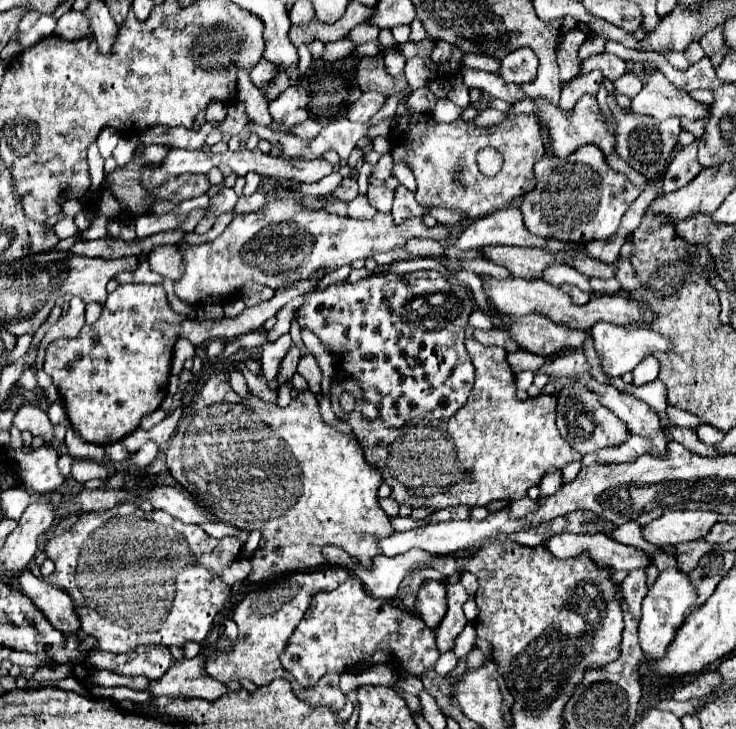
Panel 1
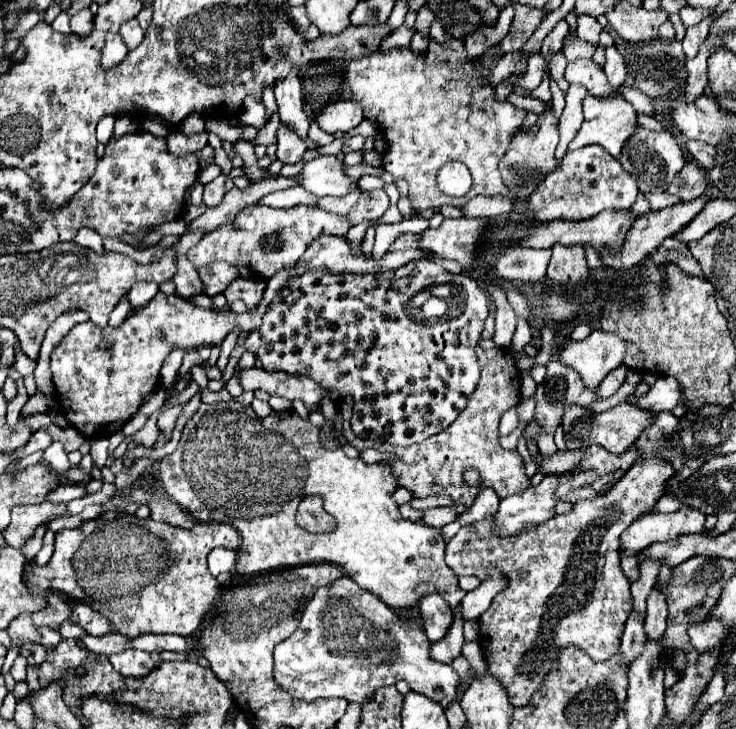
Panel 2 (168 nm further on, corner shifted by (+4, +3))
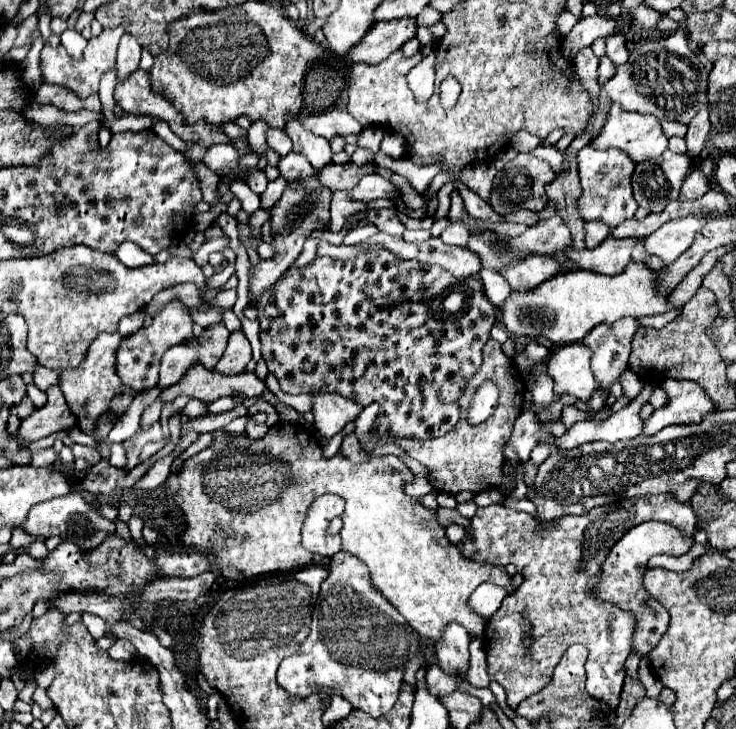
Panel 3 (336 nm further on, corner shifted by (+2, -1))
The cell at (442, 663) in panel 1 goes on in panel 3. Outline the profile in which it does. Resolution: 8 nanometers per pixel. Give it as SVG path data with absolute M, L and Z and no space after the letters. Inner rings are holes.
M473 639L469 645L469 671L465 673L465 681L471 687L487 687L489 685L489 675L487 675L487 665L485 665L485 651L483 651L483 641Z

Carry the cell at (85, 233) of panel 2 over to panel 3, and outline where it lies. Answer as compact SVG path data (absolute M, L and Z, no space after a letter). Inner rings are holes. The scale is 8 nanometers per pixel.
M121 243L113 255L115 255L119 261L123 261L127 267L143 267L143 265L155 261L151 255L147 255L147 253L145 253L141 247L137 247L135 243Z

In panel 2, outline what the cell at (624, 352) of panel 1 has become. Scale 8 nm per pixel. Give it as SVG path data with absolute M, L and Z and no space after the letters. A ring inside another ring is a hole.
M595 329L587 339L573 341L563 347L559 361L577 371L587 389L595 391L609 371L623 363L625 343L601 329Z

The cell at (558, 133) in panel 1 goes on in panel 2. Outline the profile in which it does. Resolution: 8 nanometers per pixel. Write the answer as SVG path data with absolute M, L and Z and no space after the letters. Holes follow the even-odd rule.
M587 95L585 101L583 101L583 113L585 113L585 121L583 121L577 137L571 141L569 151L581 149L581 147L587 147L587 145L595 143L595 145L601 145L603 149L607 149L611 155L619 157L625 141L635 133L635 129L639 125L637 123L637 111L621 95L615 95L611 99L599 99L599 97Z

